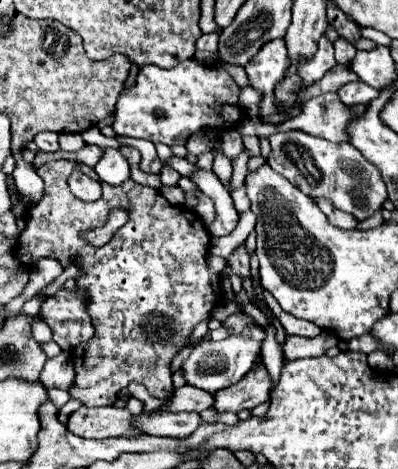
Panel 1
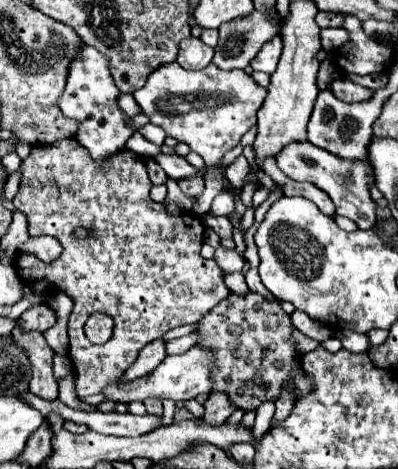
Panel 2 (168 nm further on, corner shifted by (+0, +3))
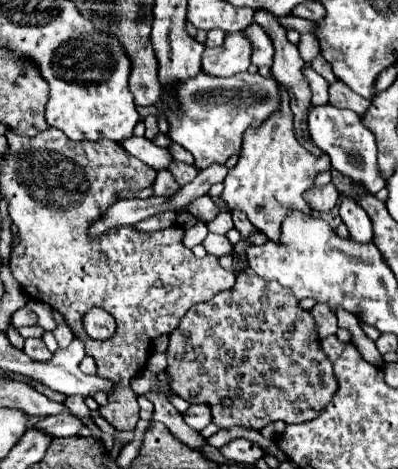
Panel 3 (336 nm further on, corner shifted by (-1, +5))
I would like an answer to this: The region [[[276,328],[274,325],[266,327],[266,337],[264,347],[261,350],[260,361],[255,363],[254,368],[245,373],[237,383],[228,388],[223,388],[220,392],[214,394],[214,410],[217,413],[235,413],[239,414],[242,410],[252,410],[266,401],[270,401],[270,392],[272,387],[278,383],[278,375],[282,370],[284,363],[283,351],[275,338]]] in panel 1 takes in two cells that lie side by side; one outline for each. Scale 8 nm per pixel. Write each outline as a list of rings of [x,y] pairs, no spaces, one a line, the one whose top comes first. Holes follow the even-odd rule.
[[[270,324],[270,326],[266,327],[264,347],[262,347],[260,356],[260,361],[264,362],[268,368],[269,375],[272,376],[274,385],[278,383],[278,375],[284,363],[282,347],[277,343],[275,333],[276,328],[274,325]]]
[[[258,361],[237,383],[214,394],[214,410],[217,413],[235,414],[245,409],[252,410],[270,401],[272,387],[274,382],[268,368],[264,362]]]

